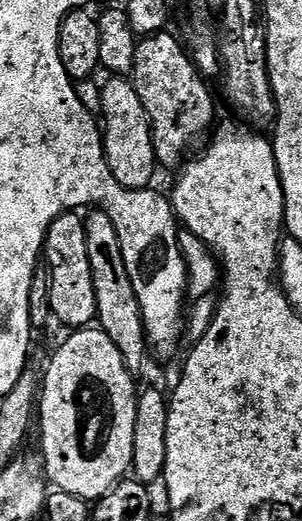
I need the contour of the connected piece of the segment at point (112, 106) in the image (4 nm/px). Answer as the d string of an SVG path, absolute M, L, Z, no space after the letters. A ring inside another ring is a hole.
M108 78L104 89L100 92L100 112L102 117L102 135L104 138L104 153L110 166L110 174L118 178L123 188L149 187L158 173L154 142L152 141L152 126L148 123L146 106L142 106L142 98L138 98L138 90L134 90L131 79Z

